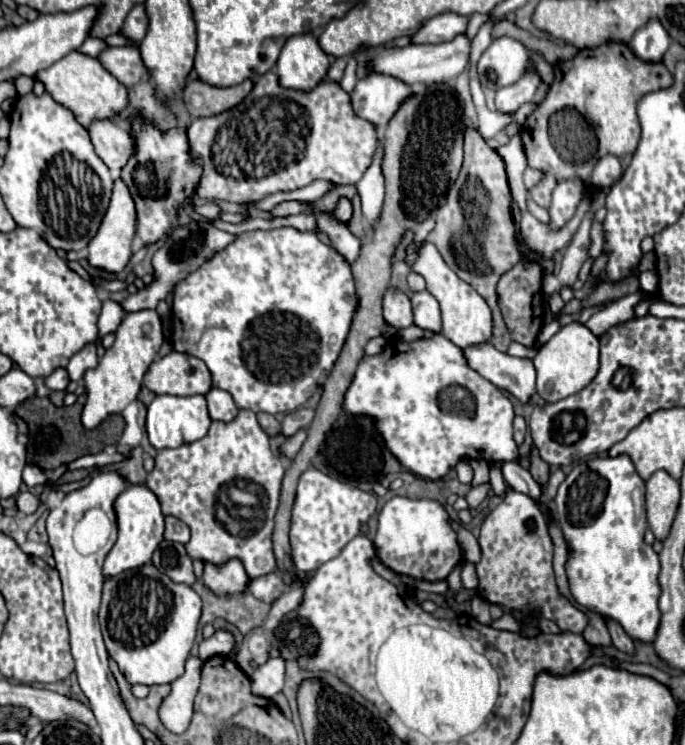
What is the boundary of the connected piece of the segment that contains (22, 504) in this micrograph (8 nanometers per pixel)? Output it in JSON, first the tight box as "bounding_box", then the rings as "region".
{"bounding_box":[17,491,39,513],"region":[[[23,491],[17,495],[17,509],[25,511],[25,513],[35,513],[35,509],[39,507],[39,499],[35,495],[31,495],[29,491]]]}

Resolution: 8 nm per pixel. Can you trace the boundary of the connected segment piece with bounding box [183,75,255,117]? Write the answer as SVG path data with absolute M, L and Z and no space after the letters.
M195 75L183 91L183 103L193 117L209 117L241 103L243 97L253 89L253 85L253 79L245 79L243 83L233 87L213 87L209 83L203 83Z

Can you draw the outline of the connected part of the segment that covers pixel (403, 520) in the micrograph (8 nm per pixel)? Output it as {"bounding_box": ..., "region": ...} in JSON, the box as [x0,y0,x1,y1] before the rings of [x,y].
{"bounding_box":[373,499,461,581],"region":[[[389,499],[379,513],[379,529],[373,543],[377,557],[385,567],[423,581],[447,579],[453,567],[461,561],[461,549],[457,535],[449,525],[447,511],[441,503],[429,499]]]}

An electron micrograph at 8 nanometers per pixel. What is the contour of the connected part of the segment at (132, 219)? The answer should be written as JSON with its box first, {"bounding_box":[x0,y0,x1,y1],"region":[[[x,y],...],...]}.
{"bounding_box":[89,179,137,273],"region":[[[117,179],[113,185],[113,195],[111,195],[111,205],[103,217],[103,223],[97,231],[97,235],[93,237],[93,241],[89,243],[89,263],[95,267],[101,267],[109,273],[119,273],[127,267],[129,257],[131,257],[131,245],[135,239],[135,227],[137,227],[137,211],[135,211],[135,203],[133,197],[129,193],[129,187],[125,185],[123,179]]]}

